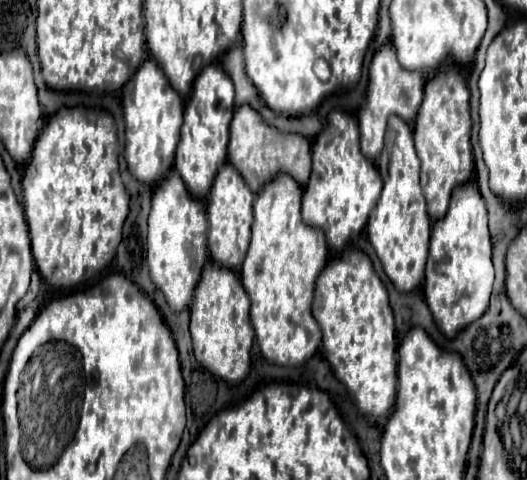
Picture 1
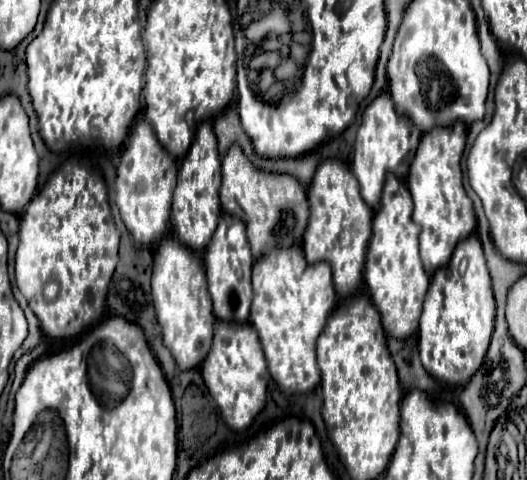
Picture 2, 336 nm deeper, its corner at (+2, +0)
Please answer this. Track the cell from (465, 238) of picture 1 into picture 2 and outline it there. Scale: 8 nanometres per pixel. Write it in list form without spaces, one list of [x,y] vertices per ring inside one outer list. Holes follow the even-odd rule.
[[[475,234],[461,240],[447,266],[437,268],[425,298],[419,326],[419,354],[425,370],[437,380],[465,384],[481,366],[495,320],[495,298],[491,276],[483,256],[481,242]],[[465,262],[465,270],[461,270]]]

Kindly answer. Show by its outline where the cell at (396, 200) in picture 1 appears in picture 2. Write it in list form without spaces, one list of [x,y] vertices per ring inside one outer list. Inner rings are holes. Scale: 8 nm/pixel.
[[[387,174],[379,208],[373,220],[373,236],[367,250],[365,282],[375,308],[381,312],[383,326],[389,336],[407,338],[417,332],[423,300],[429,288],[429,276],[419,258],[419,226],[411,220],[413,200],[407,184],[395,174]]]

